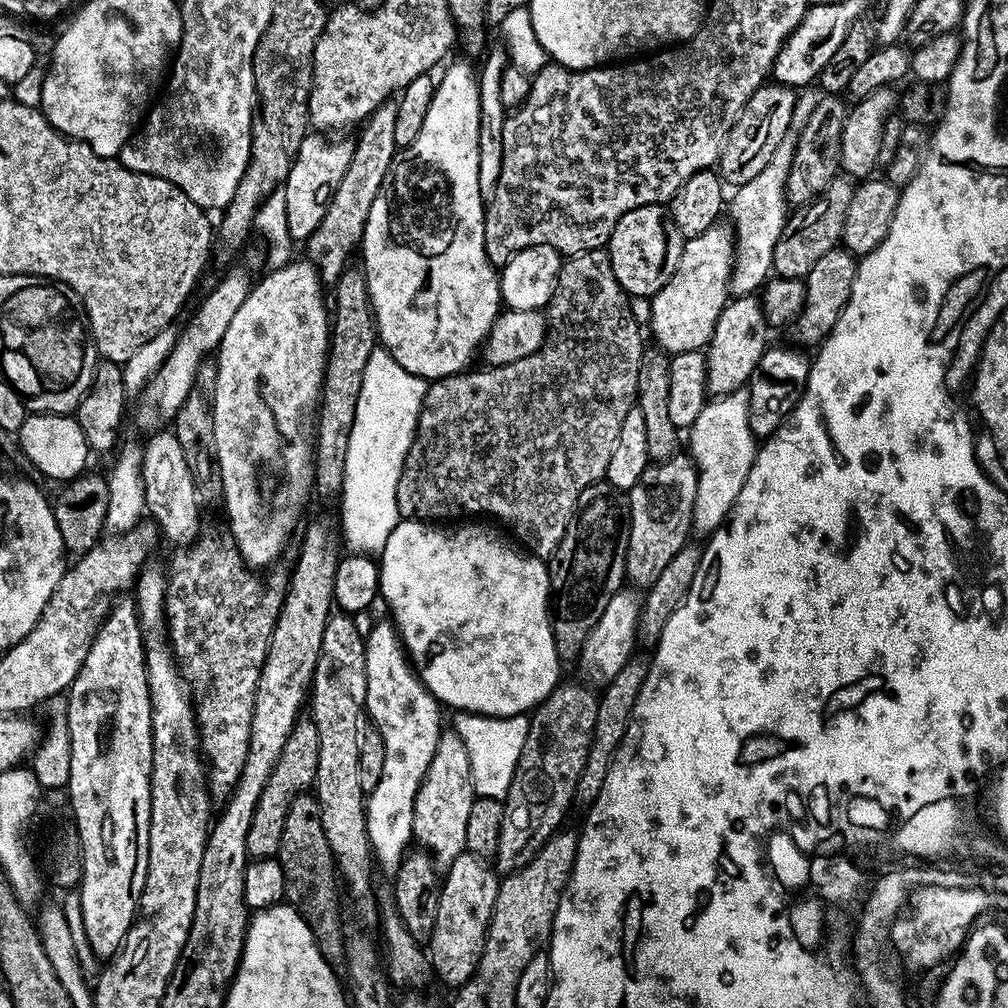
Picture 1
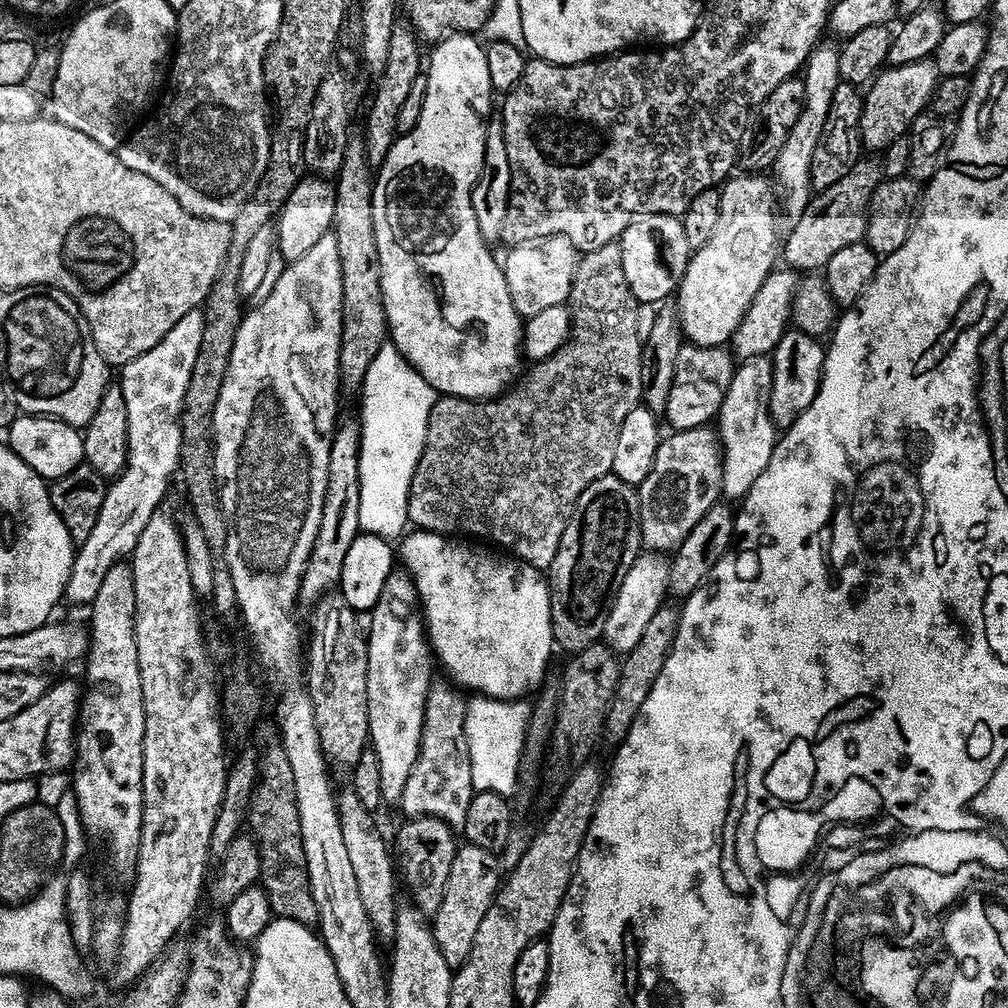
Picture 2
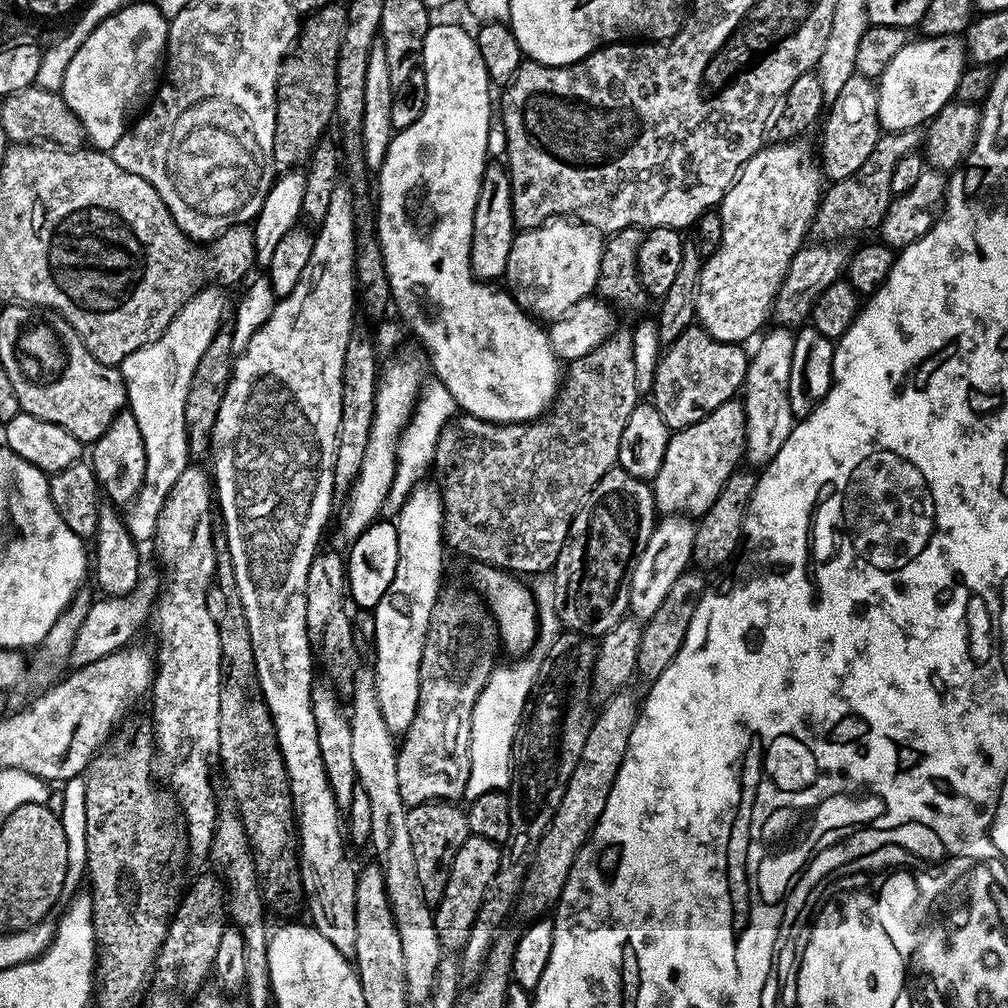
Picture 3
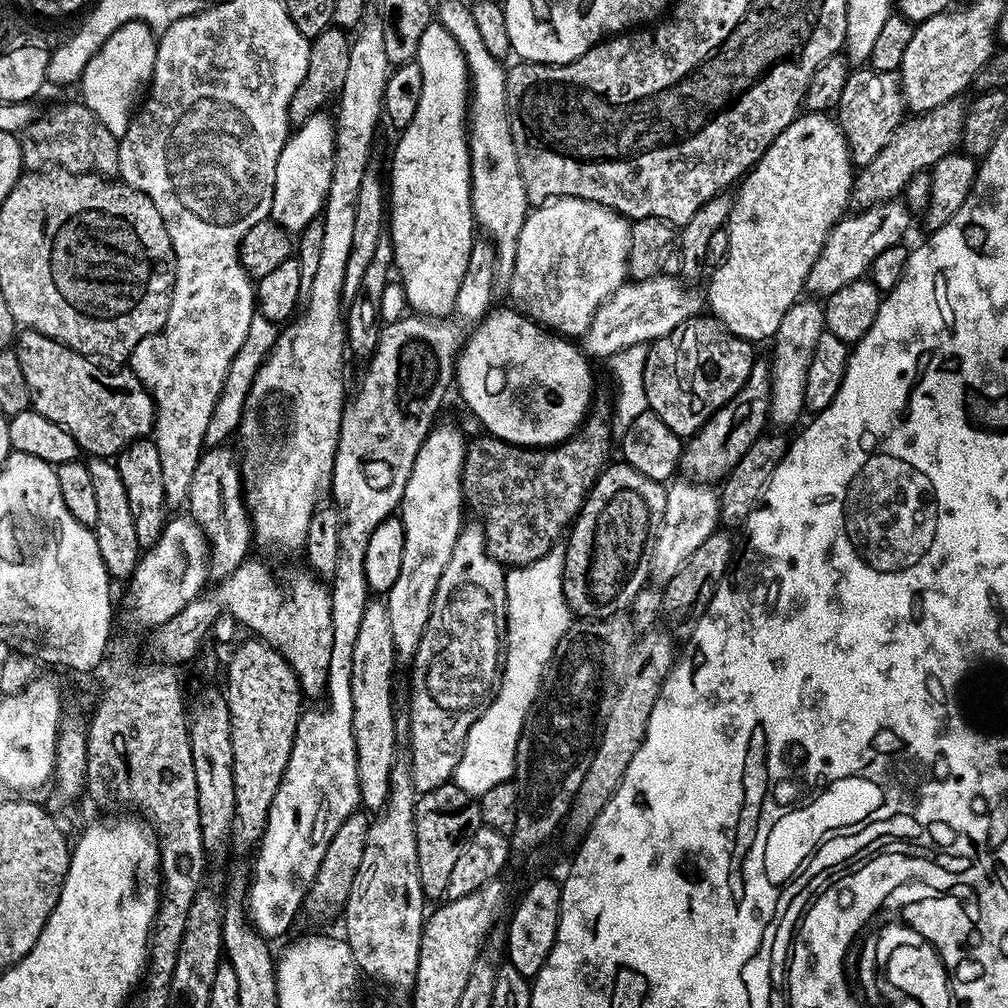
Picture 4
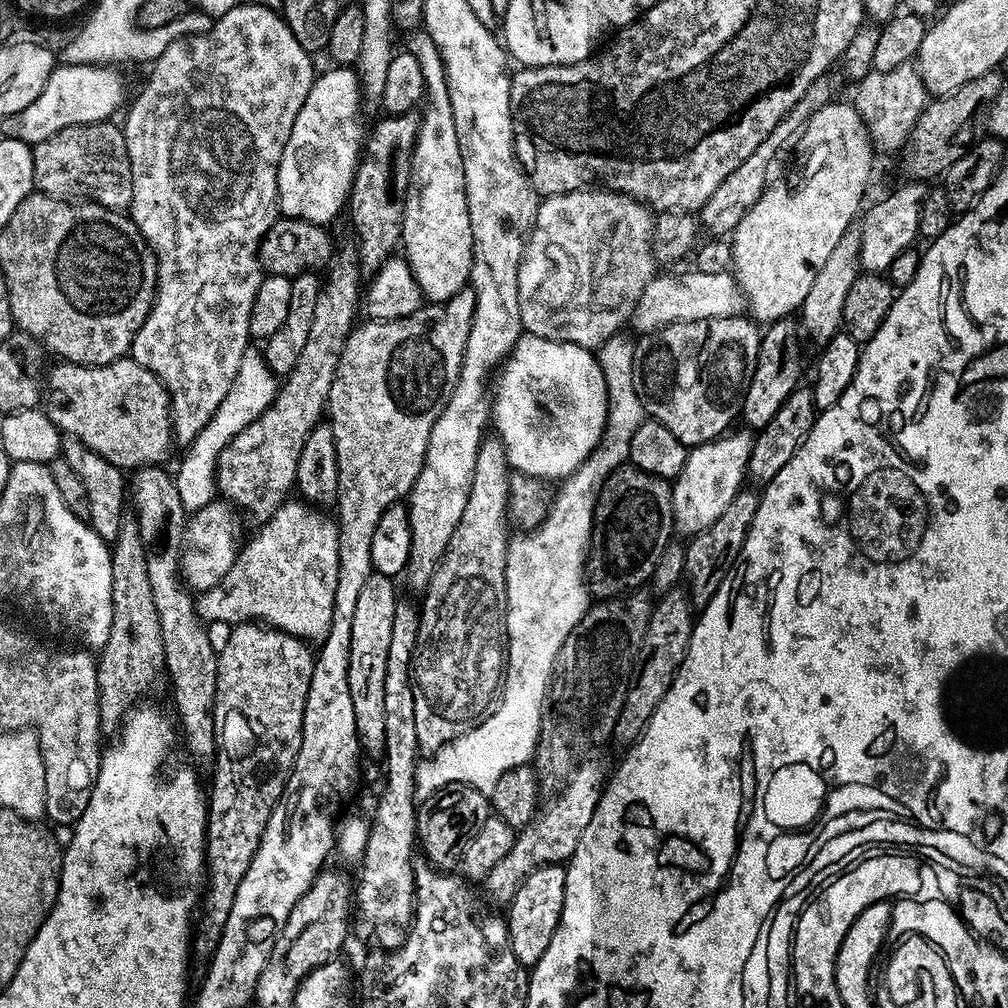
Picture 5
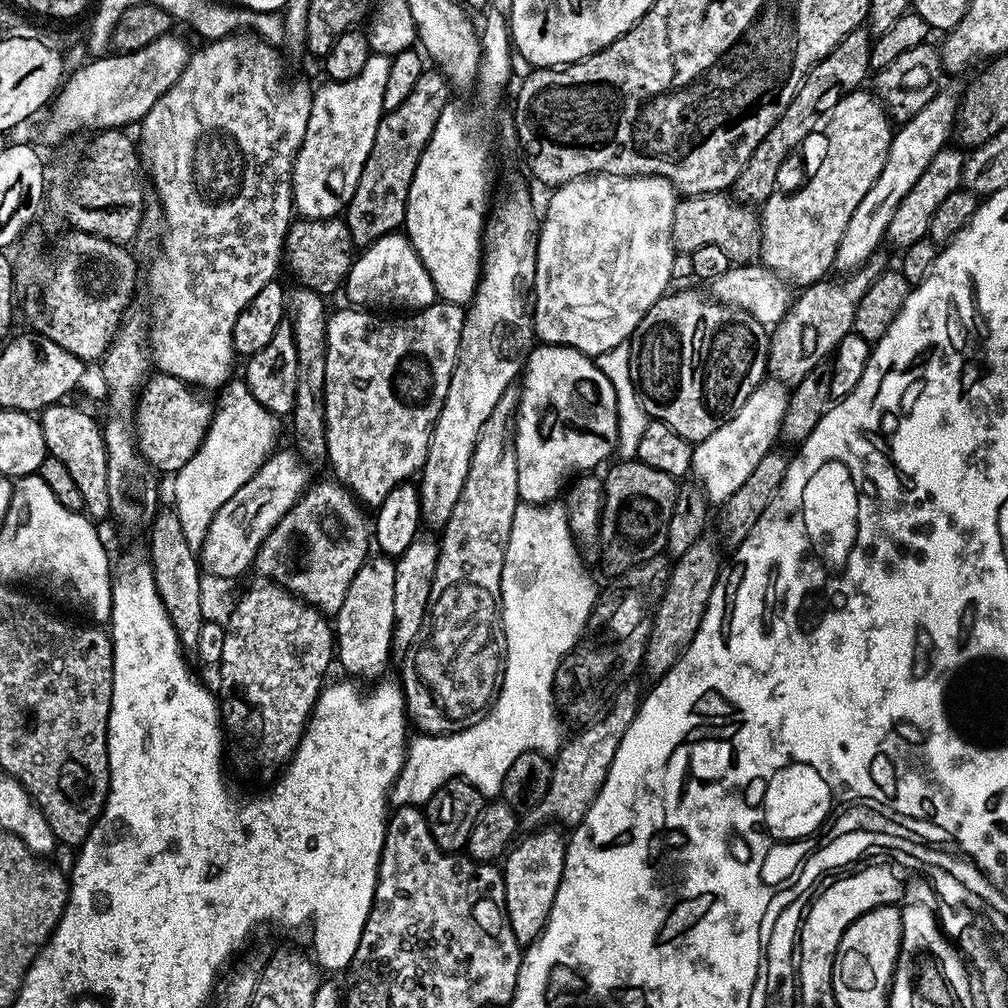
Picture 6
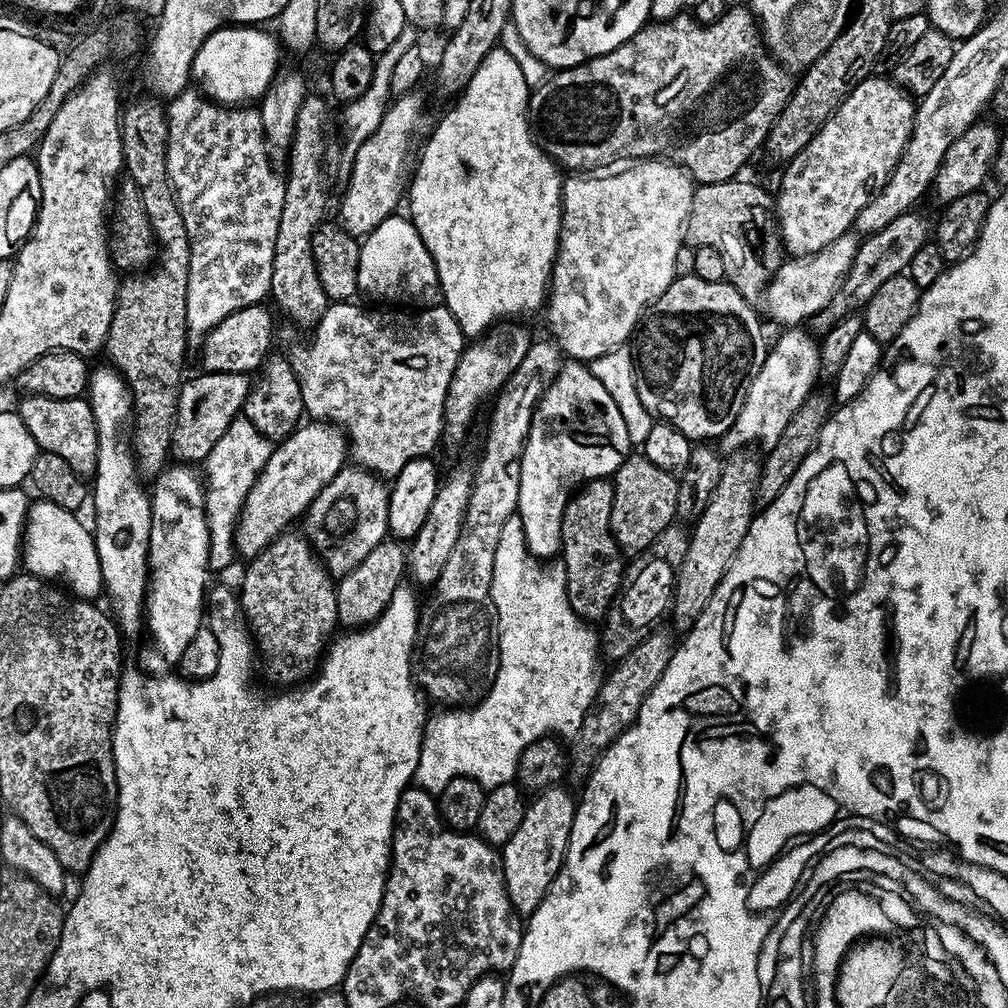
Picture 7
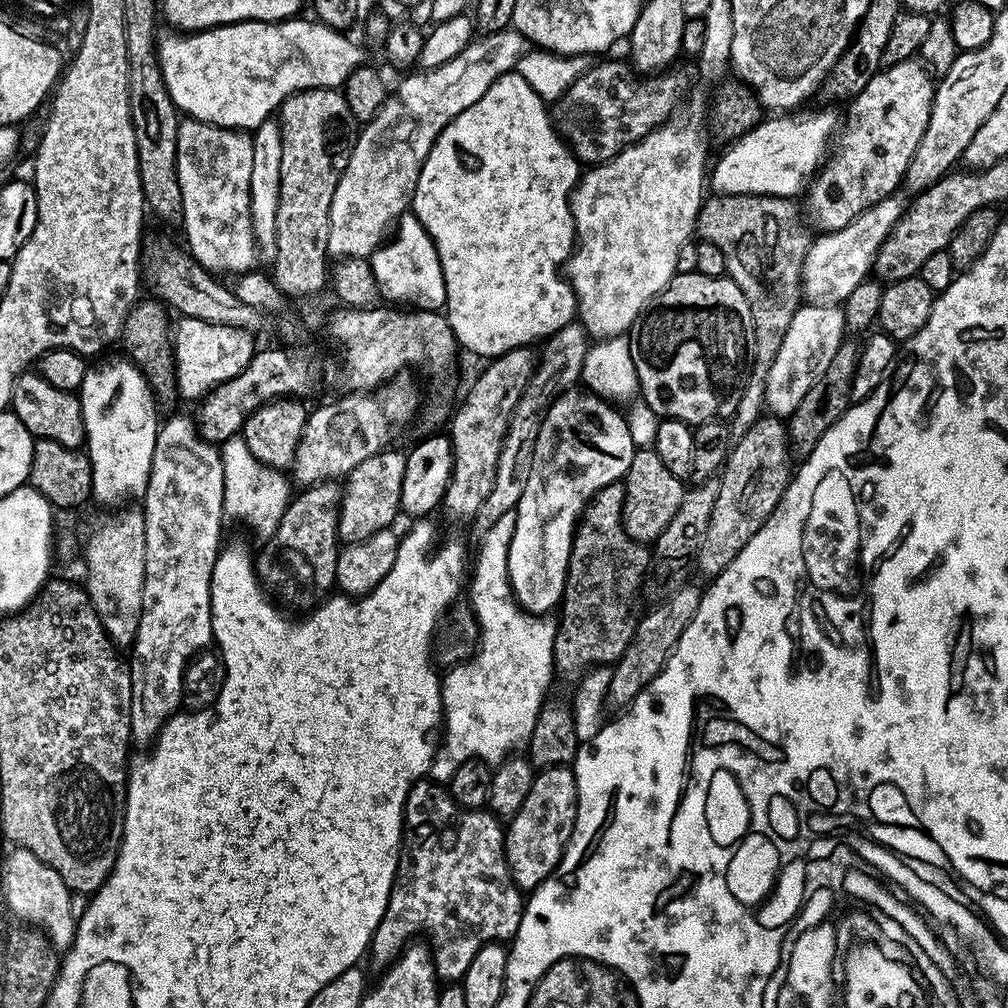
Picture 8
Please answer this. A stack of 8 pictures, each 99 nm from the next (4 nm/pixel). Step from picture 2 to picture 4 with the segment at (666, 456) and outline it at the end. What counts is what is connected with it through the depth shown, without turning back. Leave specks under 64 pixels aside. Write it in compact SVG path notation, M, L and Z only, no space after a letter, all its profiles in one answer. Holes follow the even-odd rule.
M757 359L752 366L752 373L748 381L705 422L683 445L680 453L679 471L687 479L698 483L711 485L713 482L723 481L730 474L730 470L750 450L753 442L765 431L764 423L769 423L768 399L772 396L772 370L767 359Z

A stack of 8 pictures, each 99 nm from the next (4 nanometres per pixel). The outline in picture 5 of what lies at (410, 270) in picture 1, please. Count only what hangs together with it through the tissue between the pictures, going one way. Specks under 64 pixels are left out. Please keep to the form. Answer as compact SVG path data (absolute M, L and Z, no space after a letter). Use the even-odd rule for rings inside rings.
M421 40L414 41L410 45L410 51L421 63L428 109L423 109L420 118L416 149L412 155L412 177L408 183L408 196L404 200L402 256L408 261L425 297L432 302L443 302L458 294L469 283L472 235L464 189L464 171L458 138L454 134L454 118L450 110L444 65L440 62L440 55L434 50L429 51L425 41ZM521 334L516 345L513 346L511 352L504 359L503 364L500 365L495 380L494 391L490 396L490 420L493 425L496 423L495 435L504 444L509 469L515 470L521 476L538 476L545 482L553 482L552 480L560 482L576 472L580 463L596 448L596 443L602 438L604 427L608 421L608 395L606 394L606 382L600 369L599 359L589 349L577 344L567 344L561 340Z

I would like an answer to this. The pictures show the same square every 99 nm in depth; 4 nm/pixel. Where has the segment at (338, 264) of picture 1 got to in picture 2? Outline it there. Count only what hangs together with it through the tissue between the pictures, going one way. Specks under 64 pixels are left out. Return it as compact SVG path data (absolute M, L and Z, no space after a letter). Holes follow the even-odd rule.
M397 18L394 31L390 34L390 54L386 54L386 66L378 73L380 80L376 84L376 93L372 96L372 105L368 108L368 121L364 124L362 135L366 146L366 158L369 165L378 166L386 158L390 146L397 138L396 119L398 112L409 97L414 80L422 75L421 41L407 19Z

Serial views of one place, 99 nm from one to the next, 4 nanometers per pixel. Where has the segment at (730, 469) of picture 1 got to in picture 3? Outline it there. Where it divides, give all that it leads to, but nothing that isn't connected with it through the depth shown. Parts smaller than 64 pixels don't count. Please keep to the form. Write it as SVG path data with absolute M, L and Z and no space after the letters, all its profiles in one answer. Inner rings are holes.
M776 326L773 329L773 332L757 346L756 353L751 353L742 389L744 451L747 462L757 466L763 466L776 457L794 427L790 381L796 338L787 327Z

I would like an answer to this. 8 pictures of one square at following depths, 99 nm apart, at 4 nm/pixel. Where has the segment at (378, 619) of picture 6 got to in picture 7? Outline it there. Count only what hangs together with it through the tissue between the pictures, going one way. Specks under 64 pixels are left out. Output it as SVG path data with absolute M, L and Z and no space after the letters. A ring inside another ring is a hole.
M386 538L350 574L339 579L336 585L336 601L338 602L338 614L340 624L355 630L365 624L373 624L386 610L390 598L394 598L394 590L401 587L406 576L406 548L401 541L395 538Z

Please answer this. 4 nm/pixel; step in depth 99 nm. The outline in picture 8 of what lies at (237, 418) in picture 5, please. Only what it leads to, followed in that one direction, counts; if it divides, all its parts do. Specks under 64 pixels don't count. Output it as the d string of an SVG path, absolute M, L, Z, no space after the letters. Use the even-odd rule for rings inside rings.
M240 434L223 441L220 457L224 475L225 517L229 521L241 520L242 523L249 524L256 531L260 542L267 542L274 534L274 530L278 530L278 522L282 522L282 514L286 514L286 506L294 495L289 477L277 468L258 462L258 458L254 458L250 446L246 446L243 435Z

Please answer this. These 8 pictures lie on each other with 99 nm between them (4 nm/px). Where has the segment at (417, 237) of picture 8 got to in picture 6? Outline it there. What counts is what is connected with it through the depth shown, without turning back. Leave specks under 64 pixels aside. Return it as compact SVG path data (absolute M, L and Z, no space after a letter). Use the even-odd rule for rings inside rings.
M392 232L378 238L369 248L363 249L353 259L352 268L344 282L343 295L348 295L347 303L364 310L419 310L437 303L436 287L407 235Z

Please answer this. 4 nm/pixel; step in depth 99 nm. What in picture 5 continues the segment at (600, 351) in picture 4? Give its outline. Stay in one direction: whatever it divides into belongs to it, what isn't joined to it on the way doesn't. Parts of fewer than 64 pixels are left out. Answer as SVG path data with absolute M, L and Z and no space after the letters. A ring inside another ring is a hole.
M685 270L669 271L667 275L653 275L646 290L642 290L638 302L633 306L630 324L637 328L637 333L653 332L678 322L739 316L745 311L744 293L740 291L740 286L731 271L722 274L702 274L695 270Z

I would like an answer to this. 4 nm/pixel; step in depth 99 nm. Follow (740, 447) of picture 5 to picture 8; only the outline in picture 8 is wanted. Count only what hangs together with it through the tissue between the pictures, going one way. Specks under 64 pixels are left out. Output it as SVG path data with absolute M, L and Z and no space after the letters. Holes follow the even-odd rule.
M801 303L794 318L790 318L790 330L786 330L786 338L782 338L782 346L778 346L778 354L774 354L774 362L768 371L764 391L767 411L777 418L791 416L798 402L802 402L806 390L810 390L810 386L822 378L822 370L830 366L830 358L838 354L838 346L845 339L843 307Z

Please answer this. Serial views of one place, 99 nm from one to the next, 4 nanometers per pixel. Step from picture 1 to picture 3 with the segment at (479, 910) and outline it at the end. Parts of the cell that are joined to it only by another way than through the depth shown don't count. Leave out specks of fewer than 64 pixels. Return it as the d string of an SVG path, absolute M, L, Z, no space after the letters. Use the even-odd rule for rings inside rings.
M471 834L466 838L466 842L462 842L462 850L458 850L454 866L450 866L450 882L446 882L446 894L442 894L442 902L434 908L441 945L453 944L456 950L463 949L470 938L474 918L478 918L482 898L486 898L486 890L490 882L494 882L494 874L498 874L501 851L501 845Z

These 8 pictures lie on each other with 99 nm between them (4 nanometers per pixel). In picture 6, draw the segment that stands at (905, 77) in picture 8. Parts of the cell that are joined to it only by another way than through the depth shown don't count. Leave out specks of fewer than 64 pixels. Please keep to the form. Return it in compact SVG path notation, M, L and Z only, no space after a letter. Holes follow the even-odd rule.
M857 90L842 97L821 119L816 131L805 138L802 153L804 152L804 176L808 182L797 192L784 193L783 190L777 190L762 205L759 213L759 259L763 267L785 281L797 280L800 286L807 286L829 275L836 263L838 242L842 242L842 233L846 231L850 217L858 202L866 198L866 190L870 190L870 186L878 182L882 166L886 166L886 154L890 154L894 124L879 99L871 91L864 91Z

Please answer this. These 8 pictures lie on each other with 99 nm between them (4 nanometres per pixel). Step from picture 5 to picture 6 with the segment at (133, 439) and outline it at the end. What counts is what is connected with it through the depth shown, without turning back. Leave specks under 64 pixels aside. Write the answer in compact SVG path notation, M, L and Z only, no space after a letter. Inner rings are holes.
M157 371L149 375L134 413L136 445L151 468L157 473L174 474L186 466L204 441L212 421L214 404L203 400L201 393L191 384L184 384L170 374Z

